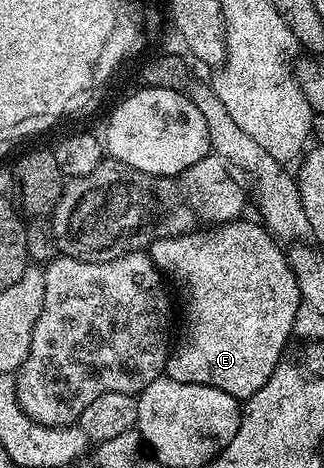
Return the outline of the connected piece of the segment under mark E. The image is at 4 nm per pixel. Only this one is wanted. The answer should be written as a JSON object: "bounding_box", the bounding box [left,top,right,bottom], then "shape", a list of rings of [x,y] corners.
{"bounding_box":[147,220,303,399],"shape":[[[245,220],[217,223],[206,228],[206,233],[194,231],[182,237],[164,237],[151,243],[147,250],[162,274],[181,288],[181,301],[185,304],[185,338],[178,345],[176,342],[170,352],[164,376],[175,379],[175,383],[215,387],[238,399],[255,395],[282,364],[281,352],[293,333],[297,312],[303,309],[286,250],[264,225]]]}

